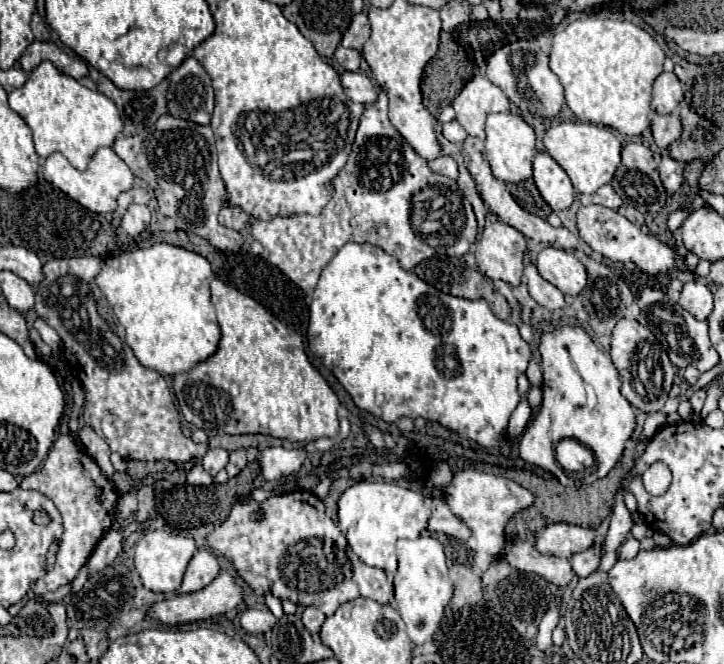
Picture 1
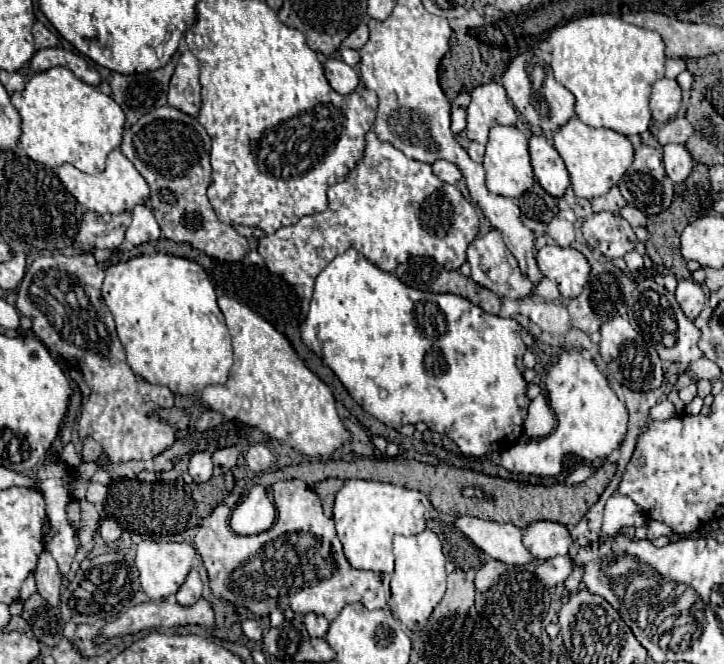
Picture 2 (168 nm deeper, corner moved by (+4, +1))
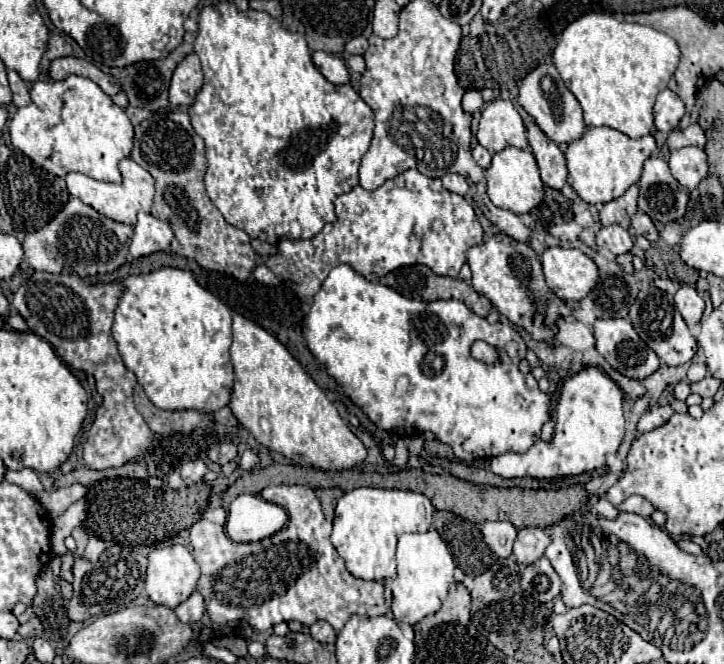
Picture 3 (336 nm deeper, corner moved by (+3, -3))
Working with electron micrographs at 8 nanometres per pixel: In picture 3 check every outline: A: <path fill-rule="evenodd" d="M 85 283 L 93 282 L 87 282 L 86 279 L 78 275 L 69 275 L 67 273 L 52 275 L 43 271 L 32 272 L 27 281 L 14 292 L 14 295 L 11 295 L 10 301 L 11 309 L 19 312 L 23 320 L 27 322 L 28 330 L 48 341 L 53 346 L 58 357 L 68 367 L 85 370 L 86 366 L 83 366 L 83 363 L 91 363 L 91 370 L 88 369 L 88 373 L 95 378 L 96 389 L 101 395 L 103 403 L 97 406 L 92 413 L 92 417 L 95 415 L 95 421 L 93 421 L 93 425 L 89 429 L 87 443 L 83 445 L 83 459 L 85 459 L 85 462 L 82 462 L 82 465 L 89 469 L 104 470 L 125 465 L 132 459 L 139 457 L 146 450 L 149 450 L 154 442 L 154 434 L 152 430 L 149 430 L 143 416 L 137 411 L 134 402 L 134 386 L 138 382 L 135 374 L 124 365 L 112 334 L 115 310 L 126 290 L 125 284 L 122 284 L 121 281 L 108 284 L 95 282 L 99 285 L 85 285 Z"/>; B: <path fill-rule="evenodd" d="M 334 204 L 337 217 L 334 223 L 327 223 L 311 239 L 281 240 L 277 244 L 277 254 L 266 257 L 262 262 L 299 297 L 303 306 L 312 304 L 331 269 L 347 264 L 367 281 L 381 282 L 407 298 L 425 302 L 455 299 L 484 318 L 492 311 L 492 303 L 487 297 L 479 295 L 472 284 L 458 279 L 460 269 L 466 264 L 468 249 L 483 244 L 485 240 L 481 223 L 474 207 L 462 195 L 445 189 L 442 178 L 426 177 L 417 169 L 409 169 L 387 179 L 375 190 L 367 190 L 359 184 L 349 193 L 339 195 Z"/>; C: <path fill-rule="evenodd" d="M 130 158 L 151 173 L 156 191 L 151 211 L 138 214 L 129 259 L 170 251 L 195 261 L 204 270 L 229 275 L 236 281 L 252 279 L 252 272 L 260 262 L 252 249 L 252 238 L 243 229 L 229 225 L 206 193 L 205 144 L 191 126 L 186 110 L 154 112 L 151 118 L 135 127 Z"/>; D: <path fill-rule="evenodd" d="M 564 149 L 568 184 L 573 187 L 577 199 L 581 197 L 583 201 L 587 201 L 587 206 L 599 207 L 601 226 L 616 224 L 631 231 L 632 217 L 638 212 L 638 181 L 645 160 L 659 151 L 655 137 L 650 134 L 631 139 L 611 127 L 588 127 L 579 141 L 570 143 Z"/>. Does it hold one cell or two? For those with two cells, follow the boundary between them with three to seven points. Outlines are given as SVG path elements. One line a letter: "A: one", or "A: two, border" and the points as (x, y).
A: one
B: two, border (457, 278), (436, 274), (425, 264), (415, 263), (390, 270), (379, 281)
C: two, border (150, 211), (154, 216), (164, 220), (173, 230), (174, 237), (169, 245), (169, 250)
D: two, border (637, 184), (632, 184), (619, 196), (598, 206)

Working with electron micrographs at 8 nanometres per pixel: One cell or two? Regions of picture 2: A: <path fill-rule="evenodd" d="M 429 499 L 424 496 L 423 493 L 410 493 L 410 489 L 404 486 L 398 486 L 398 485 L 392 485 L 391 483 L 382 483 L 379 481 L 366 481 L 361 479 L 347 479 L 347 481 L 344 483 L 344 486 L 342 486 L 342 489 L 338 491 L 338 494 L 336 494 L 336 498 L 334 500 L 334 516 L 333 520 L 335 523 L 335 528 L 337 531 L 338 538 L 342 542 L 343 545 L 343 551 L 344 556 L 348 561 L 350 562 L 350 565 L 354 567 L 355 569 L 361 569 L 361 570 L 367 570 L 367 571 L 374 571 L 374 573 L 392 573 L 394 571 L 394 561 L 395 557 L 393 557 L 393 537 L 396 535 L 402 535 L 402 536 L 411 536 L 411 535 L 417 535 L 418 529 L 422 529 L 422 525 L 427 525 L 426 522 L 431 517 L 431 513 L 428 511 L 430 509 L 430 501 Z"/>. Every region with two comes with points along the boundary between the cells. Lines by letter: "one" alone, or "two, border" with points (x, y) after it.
A: one

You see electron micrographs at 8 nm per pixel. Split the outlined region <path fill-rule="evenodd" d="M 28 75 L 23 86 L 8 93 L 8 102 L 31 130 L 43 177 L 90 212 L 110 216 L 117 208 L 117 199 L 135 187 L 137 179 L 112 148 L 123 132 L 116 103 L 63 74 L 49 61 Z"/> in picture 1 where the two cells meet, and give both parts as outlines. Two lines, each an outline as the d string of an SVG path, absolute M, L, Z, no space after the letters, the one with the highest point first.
M43 61L28 74L27 82L8 93L9 106L30 128L40 161L56 152L84 171L102 147L112 147L123 132L116 103L99 91L89 90L78 80L63 74L52 62Z
M102 147L91 158L86 170L74 168L62 153L54 153L41 162L41 173L47 182L57 186L63 194L81 204L90 212L110 216L117 208L117 199L135 187L135 176L130 167L114 152L112 147Z

